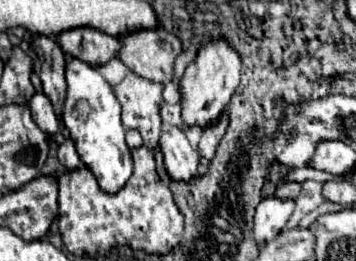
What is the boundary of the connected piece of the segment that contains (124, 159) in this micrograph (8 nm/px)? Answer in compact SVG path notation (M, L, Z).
M73 59L65 67L65 79L67 79L67 99L63 107L65 127L75 143L81 163L95 175L99 187L105 193L113 195L121 191L129 181L129 177L133 175L131 149L125 143L125 129L121 125L121 105L115 99L111 85L103 79L103 75L95 67L79 59Z

